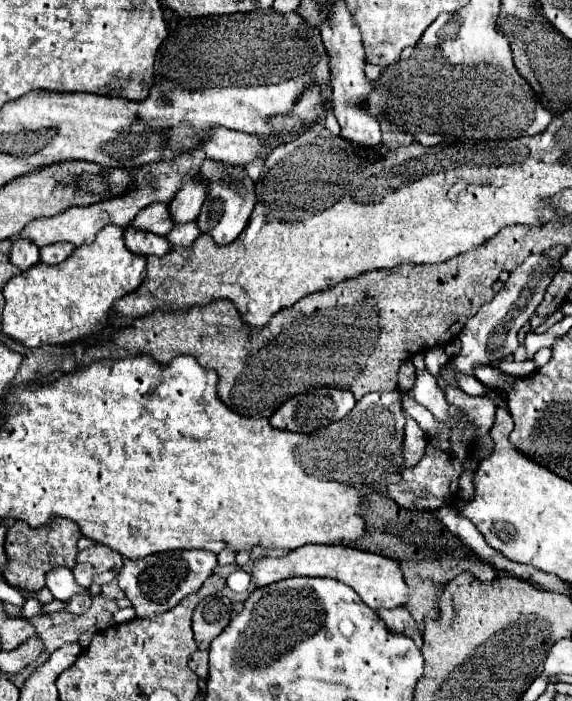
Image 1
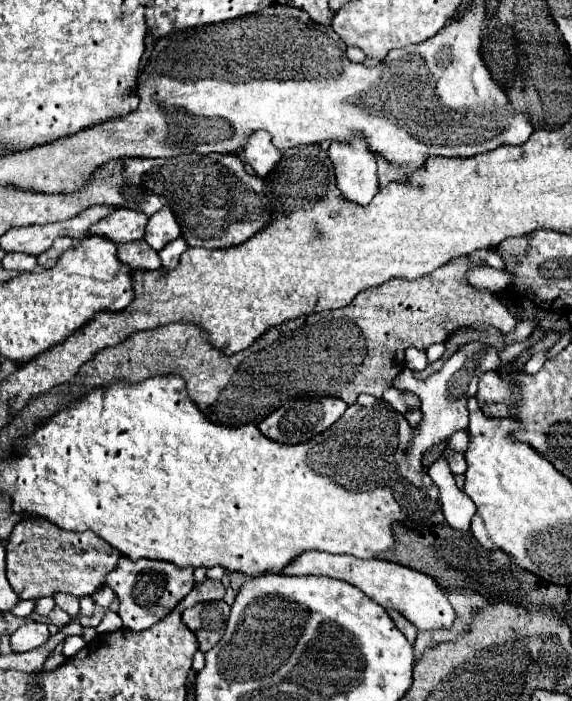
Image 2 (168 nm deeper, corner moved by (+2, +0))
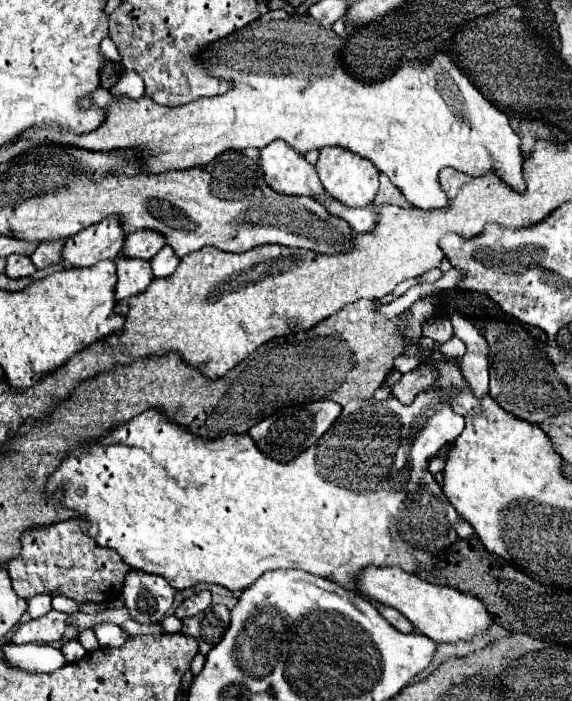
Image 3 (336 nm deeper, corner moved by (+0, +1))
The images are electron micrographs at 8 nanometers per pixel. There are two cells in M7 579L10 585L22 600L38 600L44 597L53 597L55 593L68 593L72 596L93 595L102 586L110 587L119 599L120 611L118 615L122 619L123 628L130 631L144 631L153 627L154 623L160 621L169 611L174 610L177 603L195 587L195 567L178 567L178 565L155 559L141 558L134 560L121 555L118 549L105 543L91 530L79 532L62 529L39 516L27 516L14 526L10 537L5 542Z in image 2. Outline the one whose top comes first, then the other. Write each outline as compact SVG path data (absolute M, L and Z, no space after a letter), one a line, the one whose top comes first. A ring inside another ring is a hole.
M27 516L14 526L5 542L7 579L22 600L53 597L55 593L72 596L93 595L103 586L103 579L120 560L120 551L105 543L91 530L79 532L62 529L39 516Z
M121 555L116 567L103 579L103 586L110 587L120 601L118 615L123 628L144 631L174 610L177 603L193 590L194 571L195 567L181 568L169 561L141 558L134 562Z

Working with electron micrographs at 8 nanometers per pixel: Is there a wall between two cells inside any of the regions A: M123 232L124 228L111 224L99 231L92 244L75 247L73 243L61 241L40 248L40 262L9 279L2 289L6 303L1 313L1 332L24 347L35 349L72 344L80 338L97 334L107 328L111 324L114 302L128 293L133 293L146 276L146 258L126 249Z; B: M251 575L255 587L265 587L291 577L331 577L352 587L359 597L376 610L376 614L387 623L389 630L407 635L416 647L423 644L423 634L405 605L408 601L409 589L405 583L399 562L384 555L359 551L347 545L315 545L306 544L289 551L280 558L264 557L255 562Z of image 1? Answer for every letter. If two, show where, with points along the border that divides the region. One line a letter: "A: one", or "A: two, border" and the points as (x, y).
A: two, border (75, 247), (70, 254), (55, 264), (40, 262)
B: two, border (404, 606), (378, 608), (376, 610)

